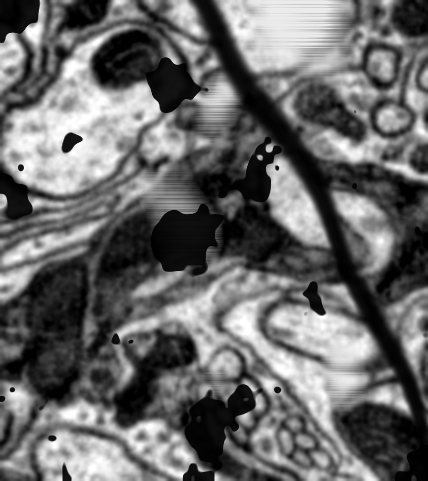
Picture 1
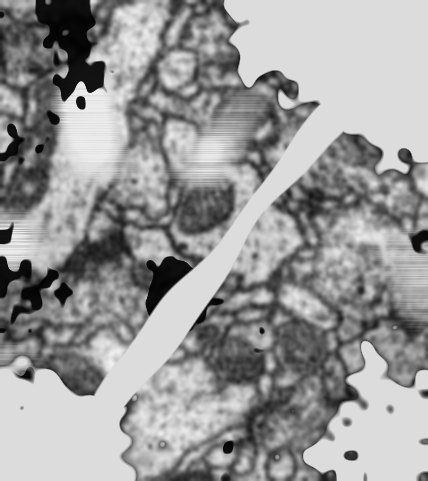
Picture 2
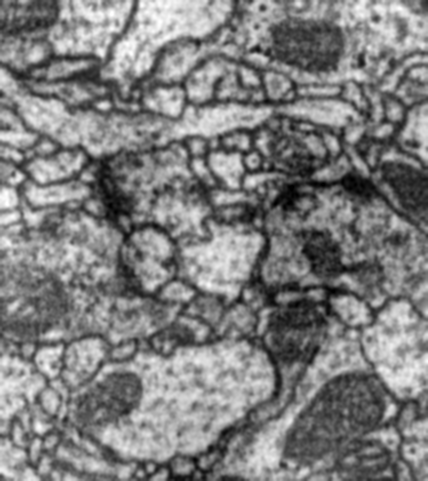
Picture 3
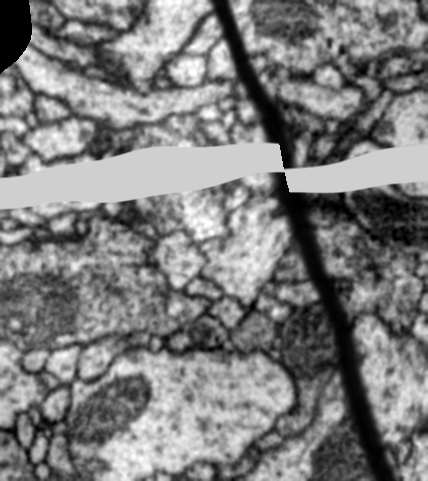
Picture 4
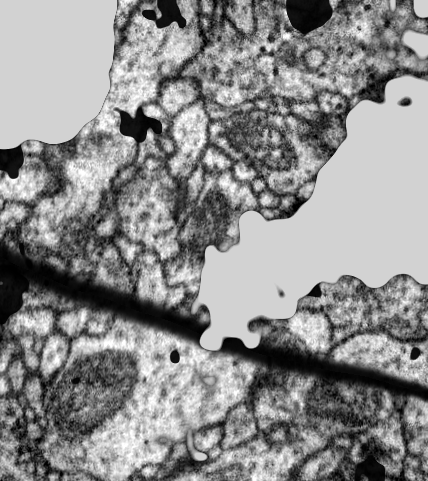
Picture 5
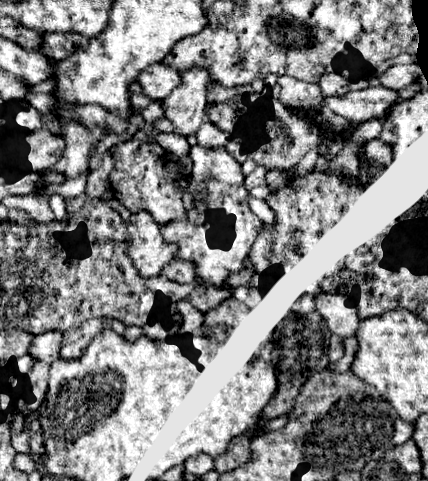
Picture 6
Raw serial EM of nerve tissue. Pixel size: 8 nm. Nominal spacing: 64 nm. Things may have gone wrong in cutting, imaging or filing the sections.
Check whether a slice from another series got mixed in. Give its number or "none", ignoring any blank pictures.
1

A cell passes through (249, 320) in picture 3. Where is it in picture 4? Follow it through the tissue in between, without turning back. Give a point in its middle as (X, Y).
(257, 333)

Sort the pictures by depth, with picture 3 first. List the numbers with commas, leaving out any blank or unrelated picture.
3, 4, 6, 5, 2

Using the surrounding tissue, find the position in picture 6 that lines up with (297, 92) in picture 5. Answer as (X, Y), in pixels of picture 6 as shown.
(295, 71)

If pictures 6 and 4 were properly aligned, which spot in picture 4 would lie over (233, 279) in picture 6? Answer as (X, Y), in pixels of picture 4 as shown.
(261, 292)

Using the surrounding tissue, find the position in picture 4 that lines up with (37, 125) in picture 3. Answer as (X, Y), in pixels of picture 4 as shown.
(45, 92)

